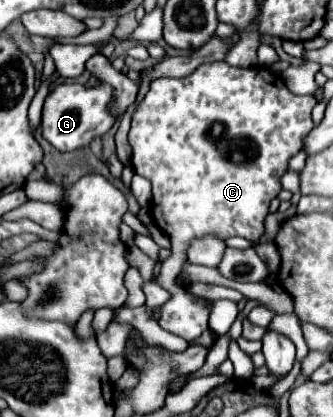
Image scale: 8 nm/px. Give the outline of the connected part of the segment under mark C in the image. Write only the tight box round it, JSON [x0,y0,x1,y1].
[129,63,315,341]

